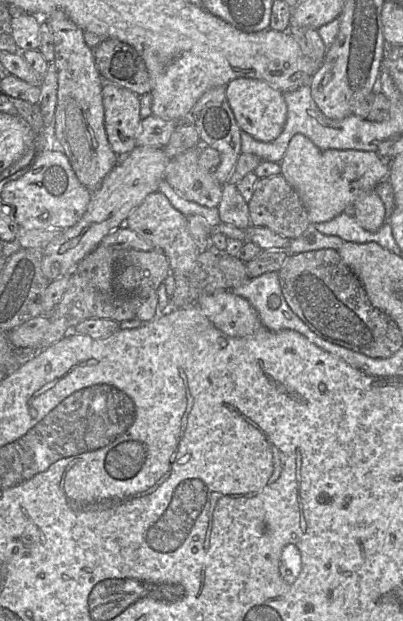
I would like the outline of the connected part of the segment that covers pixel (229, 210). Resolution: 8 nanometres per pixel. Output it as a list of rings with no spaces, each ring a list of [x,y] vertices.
[[[227,182],[222,187],[222,197],[218,205],[221,222],[245,230],[251,225],[248,202],[244,200],[236,185]]]

